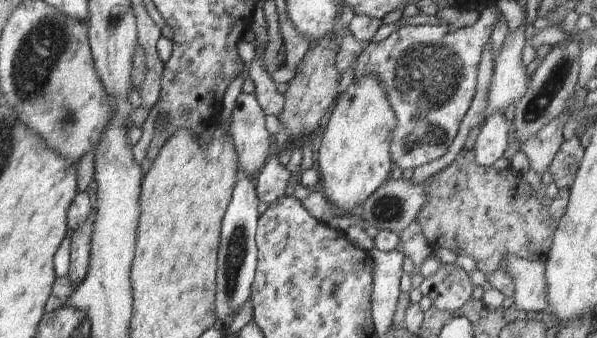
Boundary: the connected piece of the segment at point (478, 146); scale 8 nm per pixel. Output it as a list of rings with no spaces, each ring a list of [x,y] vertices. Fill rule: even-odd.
[[[494,112],[484,118],[473,149],[477,164],[493,167],[501,156],[511,153],[509,126],[510,122],[502,112]]]

